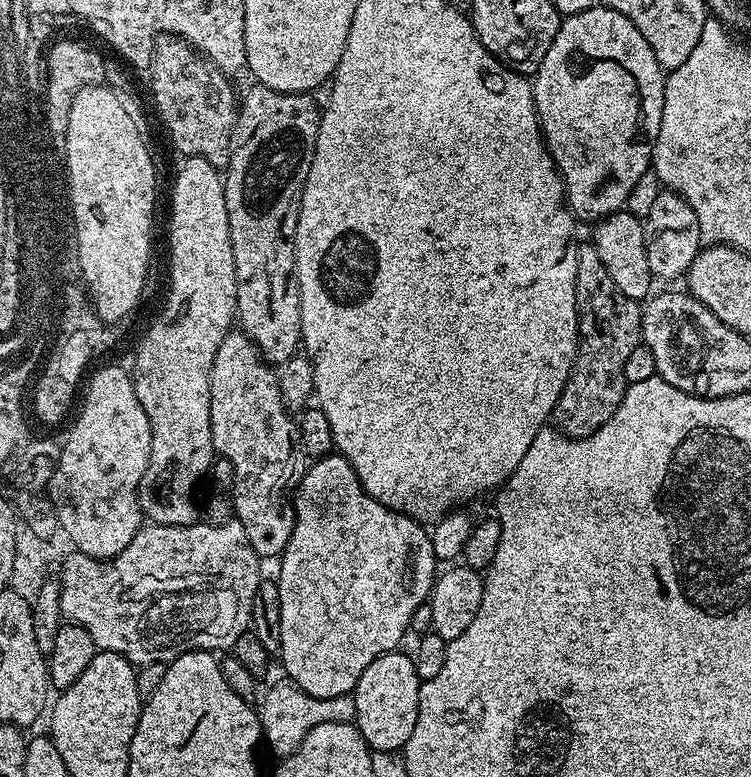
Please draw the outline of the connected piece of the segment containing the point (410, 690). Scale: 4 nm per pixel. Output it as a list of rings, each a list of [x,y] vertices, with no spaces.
[[[404,650],[387,652],[366,670],[362,670],[362,678],[358,678],[356,691],[351,693],[356,711],[355,726],[373,753],[399,753],[410,742],[410,734],[414,731],[414,722],[418,722],[418,702],[420,701],[421,680],[418,678],[415,659]]]

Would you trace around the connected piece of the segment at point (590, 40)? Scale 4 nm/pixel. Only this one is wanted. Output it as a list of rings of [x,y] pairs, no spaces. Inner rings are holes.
[[[597,6],[561,19],[558,34],[530,83],[544,145],[564,180],[566,203],[577,221],[599,222],[621,211],[638,178],[651,169],[654,142],[662,126],[665,79],[666,70],[654,58],[650,42],[638,34],[638,26],[626,14]]]

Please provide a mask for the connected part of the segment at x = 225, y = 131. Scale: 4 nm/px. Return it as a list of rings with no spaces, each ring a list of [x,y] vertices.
[[[167,34],[156,40],[150,65],[152,102],[159,104],[166,122],[170,124],[169,140],[176,140],[178,148],[204,157],[215,164],[226,164],[230,156],[229,142],[236,124],[238,98],[218,66],[212,68],[200,60],[200,53],[185,40]]]

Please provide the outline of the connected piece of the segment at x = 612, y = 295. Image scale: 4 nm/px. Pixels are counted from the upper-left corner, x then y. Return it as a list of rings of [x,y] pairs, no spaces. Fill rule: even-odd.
[[[581,247],[576,257],[576,313],[580,319],[580,345],[570,378],[566,378],[566,386],[554,406],[551,419],[564,435],[587,438],[610,422],[614,410],[618,410],[622,402],[626,387],[623,374],[626,360],[634,348],[642,344],[642,308],[637,301],[626,298],[618,286],[614,286],[606,266],[602,266],[602,258],[598,258],[596,248]]]

